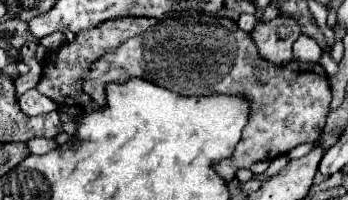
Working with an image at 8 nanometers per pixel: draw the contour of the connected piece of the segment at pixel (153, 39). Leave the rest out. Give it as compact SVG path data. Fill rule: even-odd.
M204 16L204 18L188 18L188 20L162 20L156 26L148 28L144 34L130 38L120 46L120 50L100 58L96 66L84 76L84 92L92 96L92 100L104 108L106 106L106 84L116 82L122 84L130 78L144 78L156 86L168 88L176 94L192 96L192 94L234 94L234 96L244 96L250 102L250 118L248 124L244 126L242 140L236 144L234 152L230 158L214 162L212 168L222 176L224 180L234 180L238 168L250 168L250 164L258 160L274 160L286 152L290 152L298 144L314 144L324 128L328 106L330 106L330 90L328 90L328 78L320 70L308 70L308 64L304 62L290 62L286 66L274 66L270 62L264 62L250 38L248 32L240 30L236 22L228 18L214 18L214 16Z

